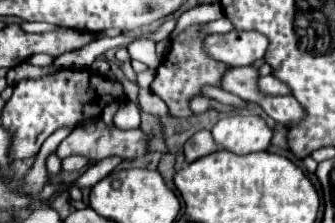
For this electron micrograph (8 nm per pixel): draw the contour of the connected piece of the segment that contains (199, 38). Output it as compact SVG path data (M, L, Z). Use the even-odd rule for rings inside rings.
M193 24L185 30L181 30L173 40L167 56L163 58L161 66L155 72L155 80L151 82L151 92L157 94L169 108L169 114L175 118L191 118L189 100L195 96L201 96L203 86L217 86L221 88L221 78L225 74L225 66L219 60L213 60L205 50L203 42L207 38L207 32L203 32L203 24Z

